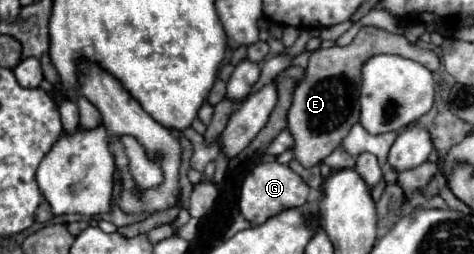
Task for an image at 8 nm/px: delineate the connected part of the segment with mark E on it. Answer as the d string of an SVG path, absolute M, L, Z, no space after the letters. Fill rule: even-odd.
M362 27L356 39L346 47L334 45L330 49L314 51L306 67L306 75L294 91L292 107L288 111L288 129L294 135L294 153L296 161L302 167L314 167L322 163L322 159L326 159L336 147L340 147L342 137L346 137L346 133L350 133L350 129L358 123L360 115L358 89L360 89L362 65L370 57L380 53L392 53L418 61L420 65L426 65L426 69L430 71L436 71L440 65L438 55L432 49L414 47L406 41L404 35L388 33L378 27Z

